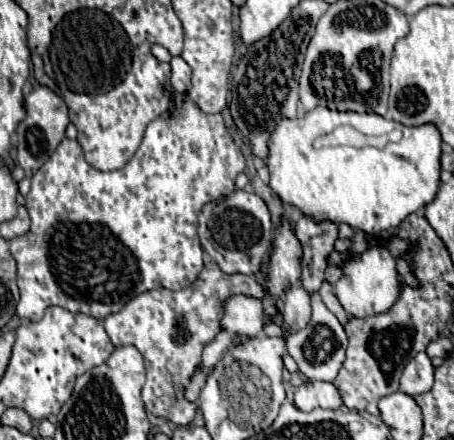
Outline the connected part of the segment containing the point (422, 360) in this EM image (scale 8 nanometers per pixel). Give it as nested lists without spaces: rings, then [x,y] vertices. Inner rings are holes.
[[[417,353],[401,375],[401,391],[407,395],[421,395],[433,387],[433,365],[427,353]]]

